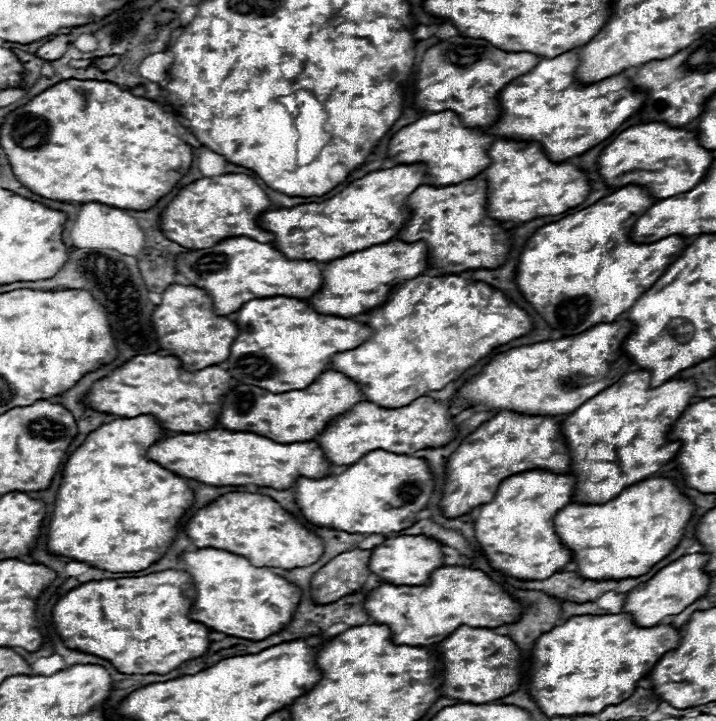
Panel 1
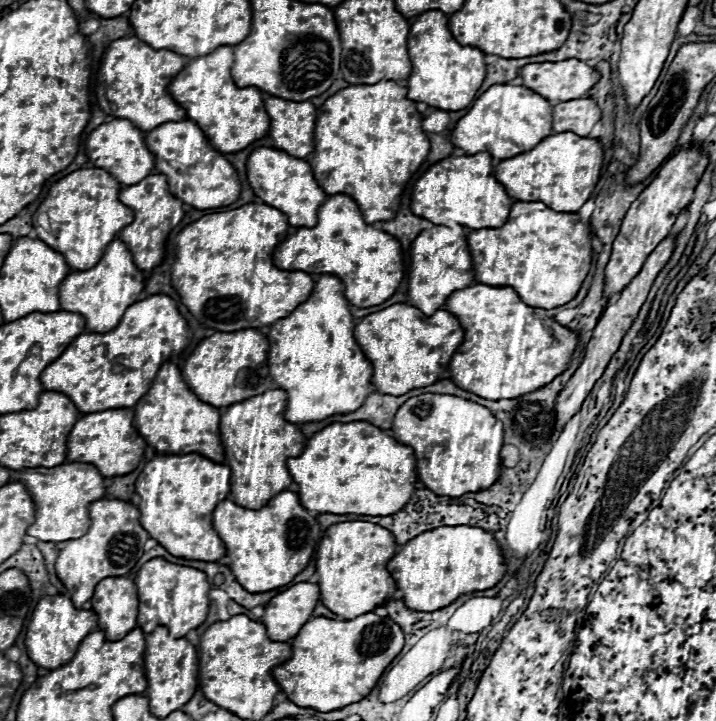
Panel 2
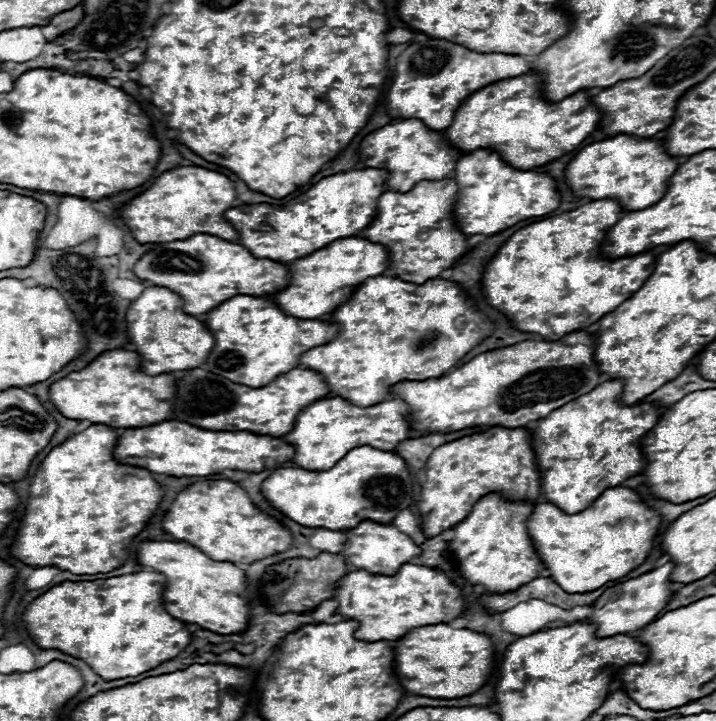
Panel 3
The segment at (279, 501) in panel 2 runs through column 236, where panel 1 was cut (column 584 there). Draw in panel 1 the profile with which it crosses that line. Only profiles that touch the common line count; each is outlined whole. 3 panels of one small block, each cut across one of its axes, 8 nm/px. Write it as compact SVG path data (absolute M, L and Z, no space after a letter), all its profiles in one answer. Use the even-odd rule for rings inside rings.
M648 478L624 488L606 504L570 502L554 516L560 542L572 550L576 574L584 580L636 578L668 556L680 542L694 506L666 478Z

